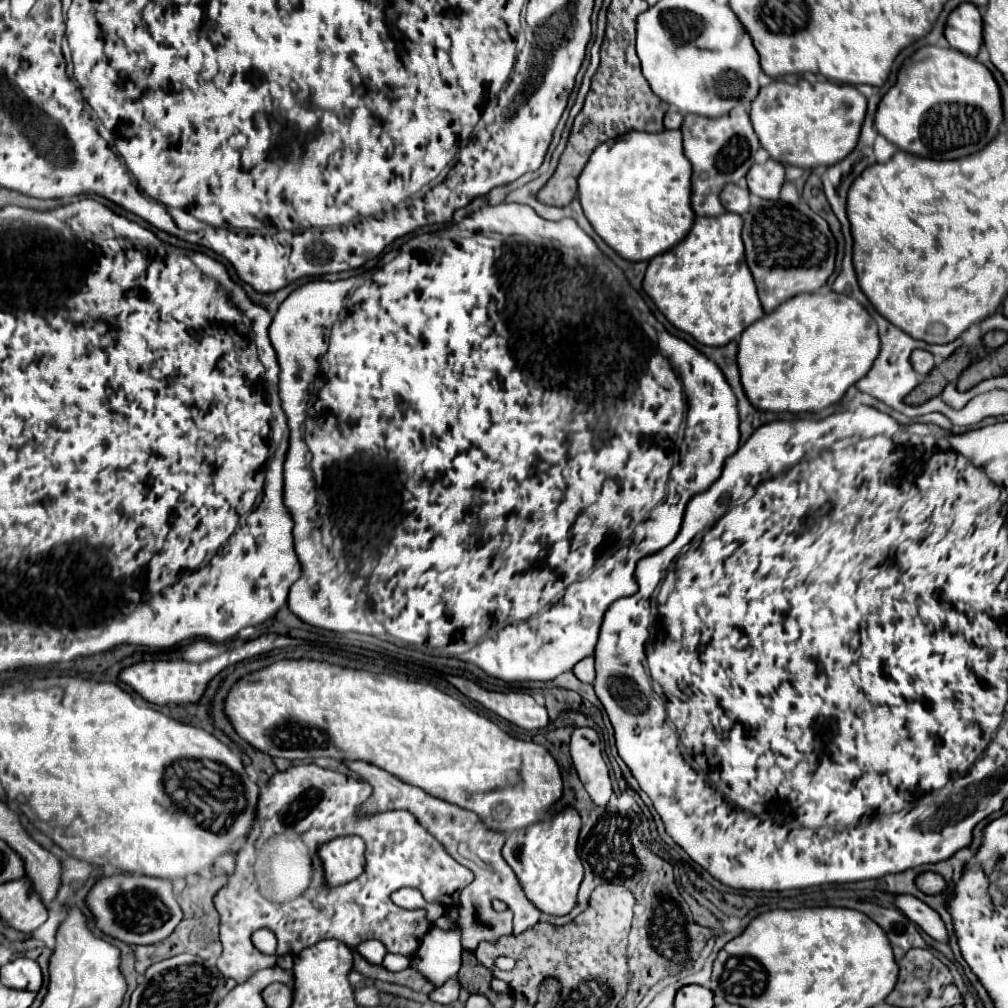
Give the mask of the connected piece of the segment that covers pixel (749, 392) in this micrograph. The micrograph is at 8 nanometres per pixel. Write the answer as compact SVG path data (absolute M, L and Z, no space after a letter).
M803 293L795 295L777 307L773 313L763 315L739 339L737 363L741 373L741 383L749 403L759 411L773 413L805 413L805 411L823 411L825 407L837 403L845 391L855 385L873 365L879 353L877 325L863 305L847 295L831 293Z

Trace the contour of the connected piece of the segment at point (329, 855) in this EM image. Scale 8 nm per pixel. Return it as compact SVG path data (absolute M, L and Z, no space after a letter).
M357 835L337 837L319 847L319 857L325 863L325 877L330 887L355 879L365 869L365 843Z

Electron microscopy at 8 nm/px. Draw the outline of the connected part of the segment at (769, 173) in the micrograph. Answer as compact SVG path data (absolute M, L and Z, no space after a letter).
M773 159L763 165L753 165L747 173L747 187L761 199L779 199L779 191L785 183L785 167Z

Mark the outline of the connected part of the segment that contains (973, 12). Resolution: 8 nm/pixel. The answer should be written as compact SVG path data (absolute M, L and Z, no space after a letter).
M963 3L951 11L945 25L945 39L949 45L969 57L979 53L983 35L981 35L981 13L973 3Z

